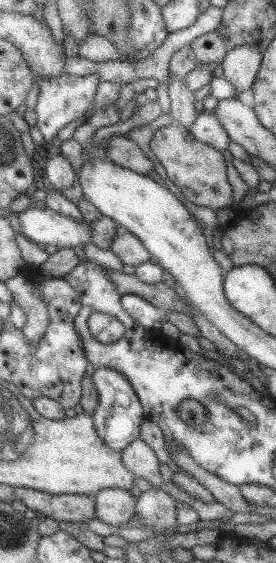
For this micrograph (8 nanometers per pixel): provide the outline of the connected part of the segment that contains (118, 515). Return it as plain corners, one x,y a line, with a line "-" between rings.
110,487
107,489
99,490
95,495
94,510
96,513
96,518
113,527
126,526
126,522
129,518
132,518
135,514
135,504
136,504
136,493
129,492
127,490

